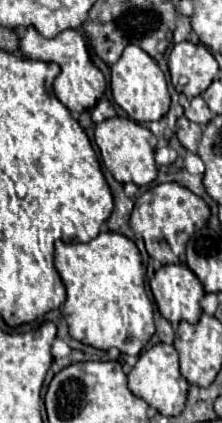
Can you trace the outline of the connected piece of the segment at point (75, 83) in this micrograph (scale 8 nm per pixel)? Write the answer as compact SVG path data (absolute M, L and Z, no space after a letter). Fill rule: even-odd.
M27 27L21 45L19 45L21 53L27 59L41 59L41 61L53 61L61 67L61 73L55 77L53 81L53 93L55 97L73 113L83 113L93 109L93 105L103 97L103 91L107 87L103 73L93 65L89 51L87 51L87 43L83 33L75 31L75 29L67 29L63 33L59 33L53 39L45 39L43 35L37 33L37 29Z

